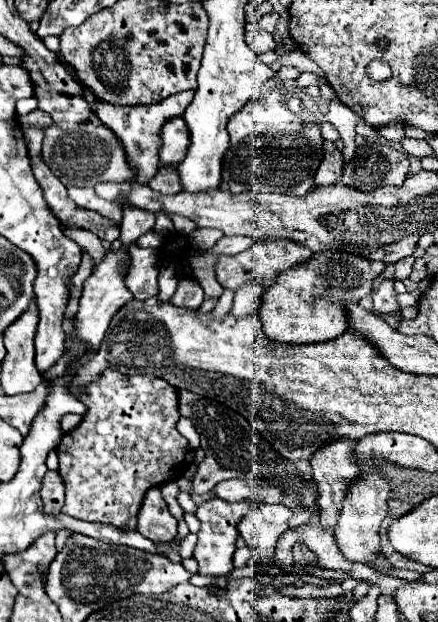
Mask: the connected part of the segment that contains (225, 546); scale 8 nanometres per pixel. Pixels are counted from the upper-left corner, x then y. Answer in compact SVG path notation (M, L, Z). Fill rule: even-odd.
M211 498L203 502L197 508L197 518L201 520L199 530L199 542L195 546L195 560L199 562L199 574L201 576L215 576L217 580L227 580L227 576L235 570L233 566L233 552L235 552L235 540L237 540L237 524L243 520L243 516L249 512L251 502L223 502L221 498Z

